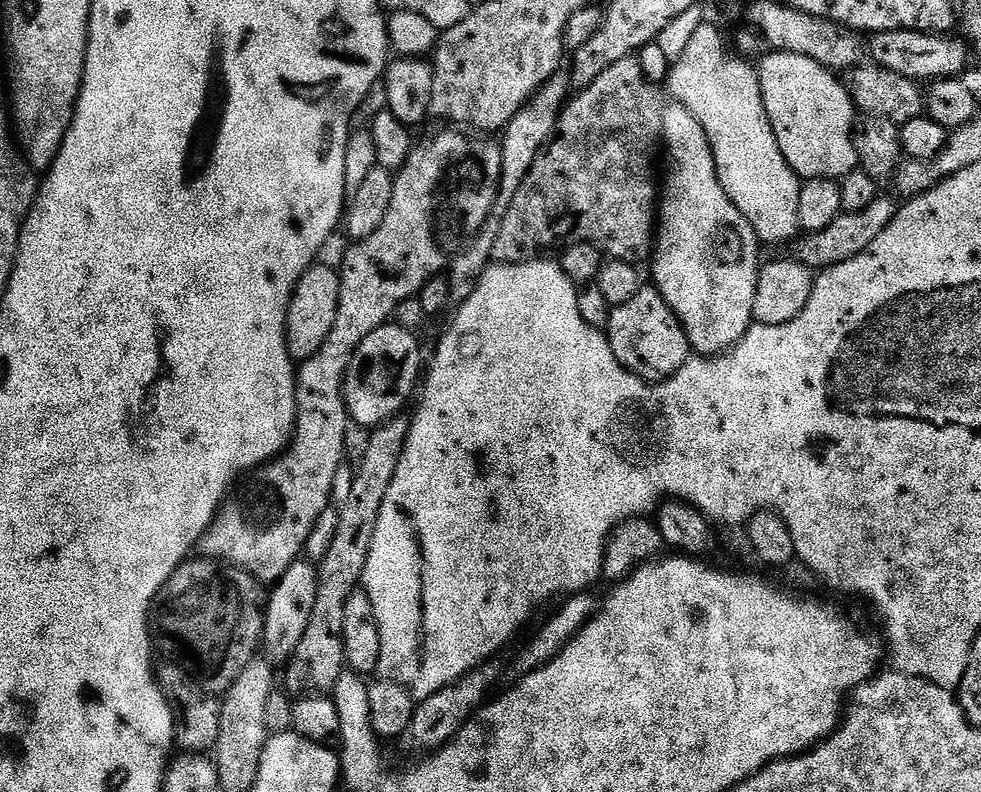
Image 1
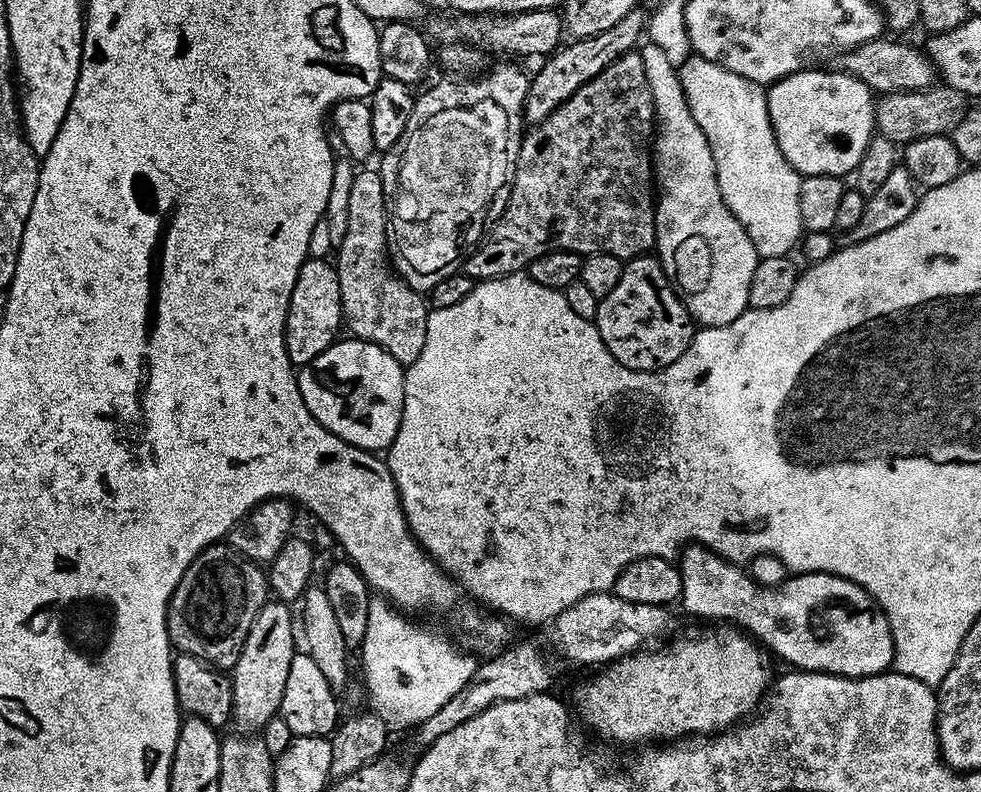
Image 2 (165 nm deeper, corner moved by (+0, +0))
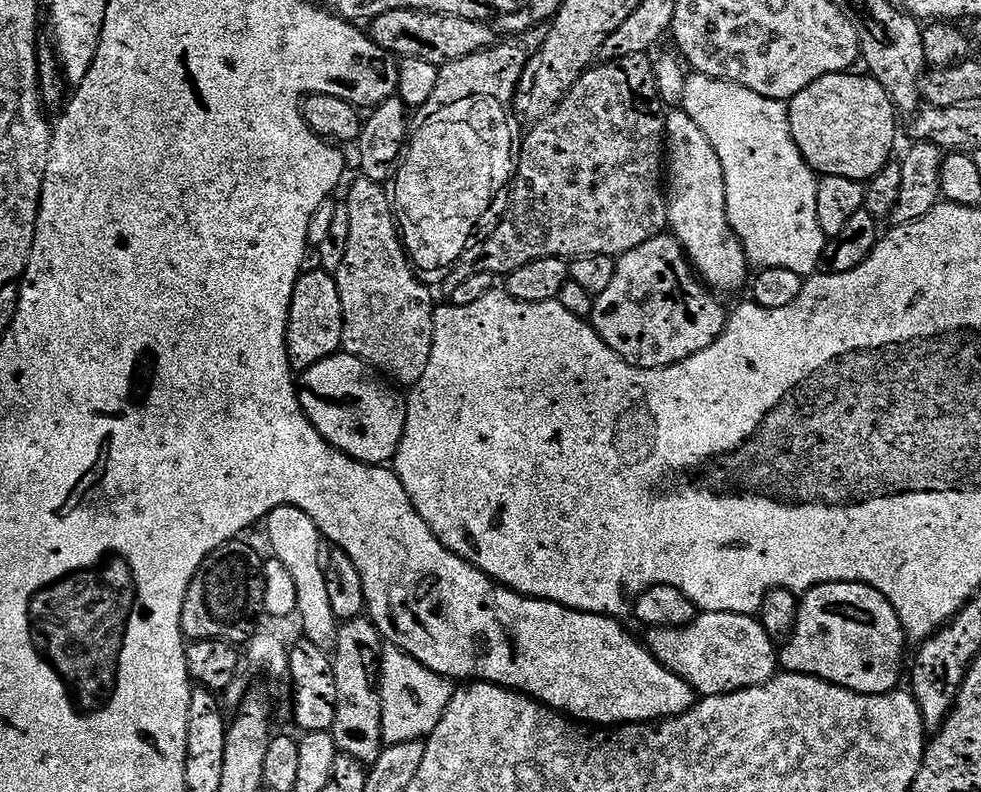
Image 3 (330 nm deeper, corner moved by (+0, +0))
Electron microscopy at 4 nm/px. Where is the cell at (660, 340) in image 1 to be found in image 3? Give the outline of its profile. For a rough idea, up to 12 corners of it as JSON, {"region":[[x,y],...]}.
{"region":[[680,241],[616,260],[590,323],[637,368],[669,368],[724,332]]}

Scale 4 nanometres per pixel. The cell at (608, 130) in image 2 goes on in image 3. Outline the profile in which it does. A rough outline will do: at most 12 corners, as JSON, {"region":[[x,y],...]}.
{"region":[[639,55],[523,137],[475,267],[611,256],[668,228]]}

